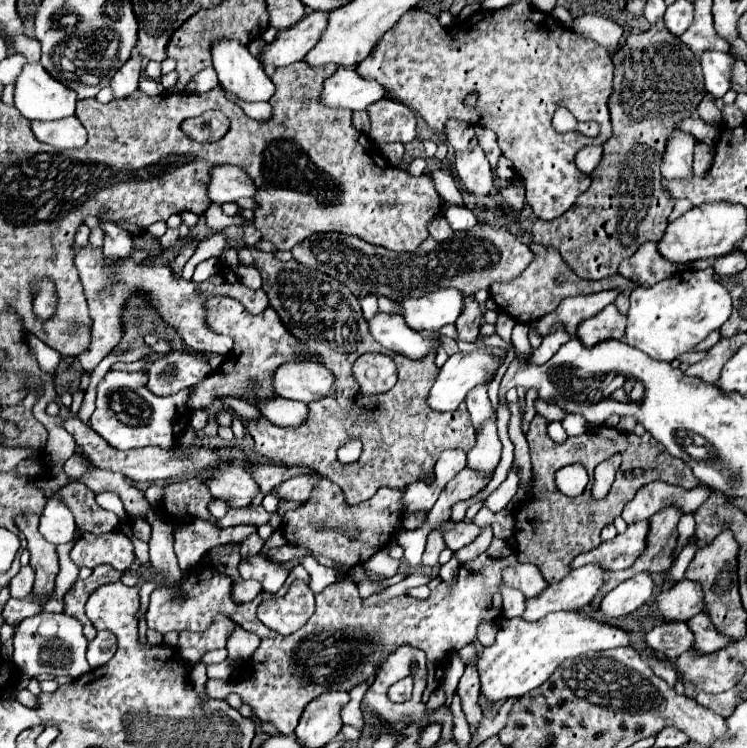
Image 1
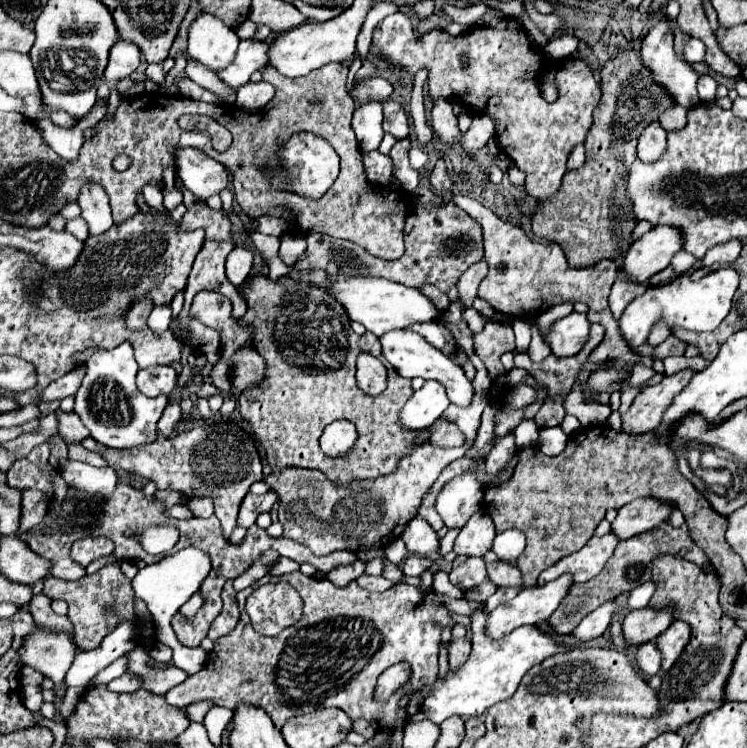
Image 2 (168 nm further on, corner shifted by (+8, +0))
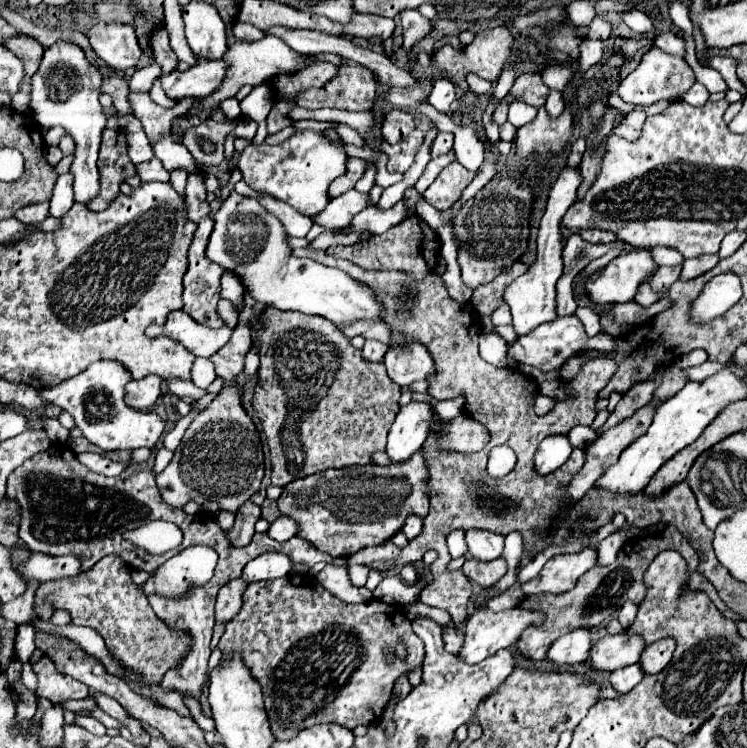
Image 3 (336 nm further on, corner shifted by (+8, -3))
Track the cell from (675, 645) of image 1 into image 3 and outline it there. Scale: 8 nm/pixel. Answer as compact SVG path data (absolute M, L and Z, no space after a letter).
M632 664L632 666L626 666L626 668L620 668L620 670L614 670L610 674L610 684L612 688L618 692L618 694L626 694L630 692L640 680L644 678L644 672L638 664Z

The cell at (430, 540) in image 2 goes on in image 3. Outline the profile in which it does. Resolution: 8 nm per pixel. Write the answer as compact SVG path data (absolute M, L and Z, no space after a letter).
M410 514L410 516L406 518L406 522L404 522L402 532L408 536L408 540L412 540L414 536L418 536L418 534L422 532L422 518L420 518L420 516Z

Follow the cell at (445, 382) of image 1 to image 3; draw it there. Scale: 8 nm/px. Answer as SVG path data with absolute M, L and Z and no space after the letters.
M410 402L400 408L390 432L386 454L390 464L406 462L414 452L418 452L432 426L432 410L426 402Z

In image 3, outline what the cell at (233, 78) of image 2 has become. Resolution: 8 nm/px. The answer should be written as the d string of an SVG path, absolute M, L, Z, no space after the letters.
M198 60L196 66L188 68L186 72L170 72L160 76L162 88L168 98L180 100L186 96L202 98L214 92L226 74L226 64L222 60Z

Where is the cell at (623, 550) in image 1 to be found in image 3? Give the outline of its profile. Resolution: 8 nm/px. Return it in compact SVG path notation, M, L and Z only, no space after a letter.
M584 548L578 554L550 558L540 574L530 582L522 584L524 596L532 594L562 594L574 588L576 580L596 564L596 550Z

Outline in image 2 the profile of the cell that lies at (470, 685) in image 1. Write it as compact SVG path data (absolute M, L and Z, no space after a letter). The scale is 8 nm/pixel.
M452 639L450 651L448 651L448 663L450 669L460 669L466 663L466 657L470 655L470 639Z

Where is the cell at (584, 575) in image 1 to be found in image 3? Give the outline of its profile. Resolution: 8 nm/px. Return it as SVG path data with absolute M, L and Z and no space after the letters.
M480 608L468 618L466 630L464 630L464 644L456 656L466 664L478 664L480 660L496 654L502 648L512 648L518 642L524 628L532 624L542 624L544 622L542 618L544 618L542 612L532 612L524 608L510 608L504 612L492 612L488 608Z

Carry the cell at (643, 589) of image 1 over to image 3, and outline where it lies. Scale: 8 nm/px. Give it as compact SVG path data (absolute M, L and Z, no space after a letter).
M580 628L566 636L560 636L548 648L546 660L556 668L562 668L568 664L580 664L586 660L590 646L592 646L592 632L590 630L586 632L586 628Z

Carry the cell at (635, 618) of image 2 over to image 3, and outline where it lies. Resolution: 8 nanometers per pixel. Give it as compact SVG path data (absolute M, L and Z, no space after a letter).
M628 634L604 636L590 648L590 656L586 662L592 670L614 672L618 668L636 664L644 646L646 644L640 636L628 636Z

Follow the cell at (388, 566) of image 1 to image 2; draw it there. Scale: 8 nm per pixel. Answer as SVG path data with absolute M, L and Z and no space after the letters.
M396 539L386 547L388 560L392 563L396 563L396 565L406 557L407 553L406 545L402 539Z

